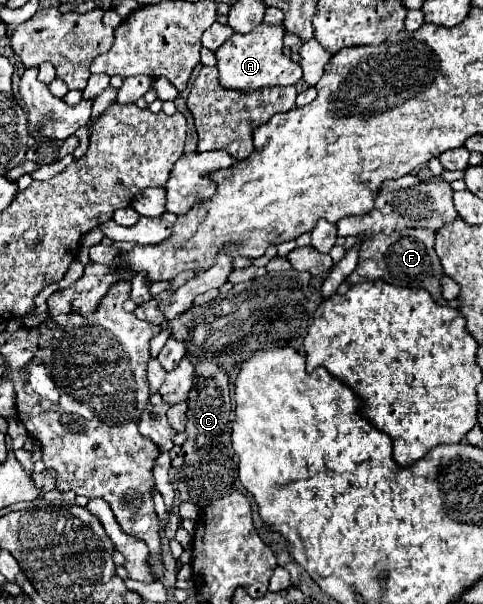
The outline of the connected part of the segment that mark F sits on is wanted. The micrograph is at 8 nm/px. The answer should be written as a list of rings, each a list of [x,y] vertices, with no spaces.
[[[403,229],[403,231],[393,231],[391,235],[373,235],[367,237],[361,243],[359,249],[359,265],[357,269],[347,277],[351,285],[359,281],[377,281],[385,279],[391,285],[401,285],[401,287],[423,287],[427,289],[435,301],[445,305],[447,301],[441,297],[441,285],[439,279],[443,275],[441,263],[435,255],[435,233],[431,229]]]

